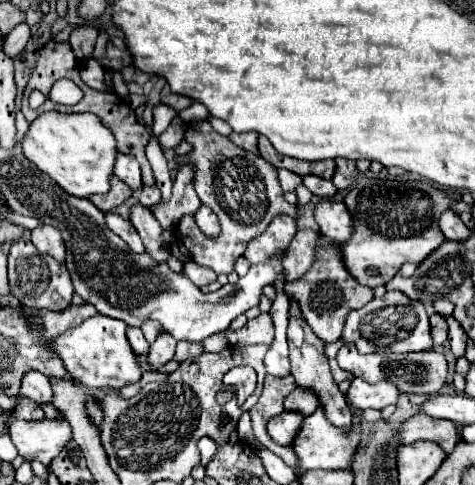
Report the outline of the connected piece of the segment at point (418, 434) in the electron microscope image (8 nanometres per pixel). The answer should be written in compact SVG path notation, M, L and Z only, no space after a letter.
M418 413L414 417L410 417L408 421L404 421L396 433L398 441L404 443L412 443L412 441L434 441L438 443L446 453L454 451L454 445L458 441L458 433L456 433L456 425L452 421L446 419L434 419L434 417L426 417L424 413Z

